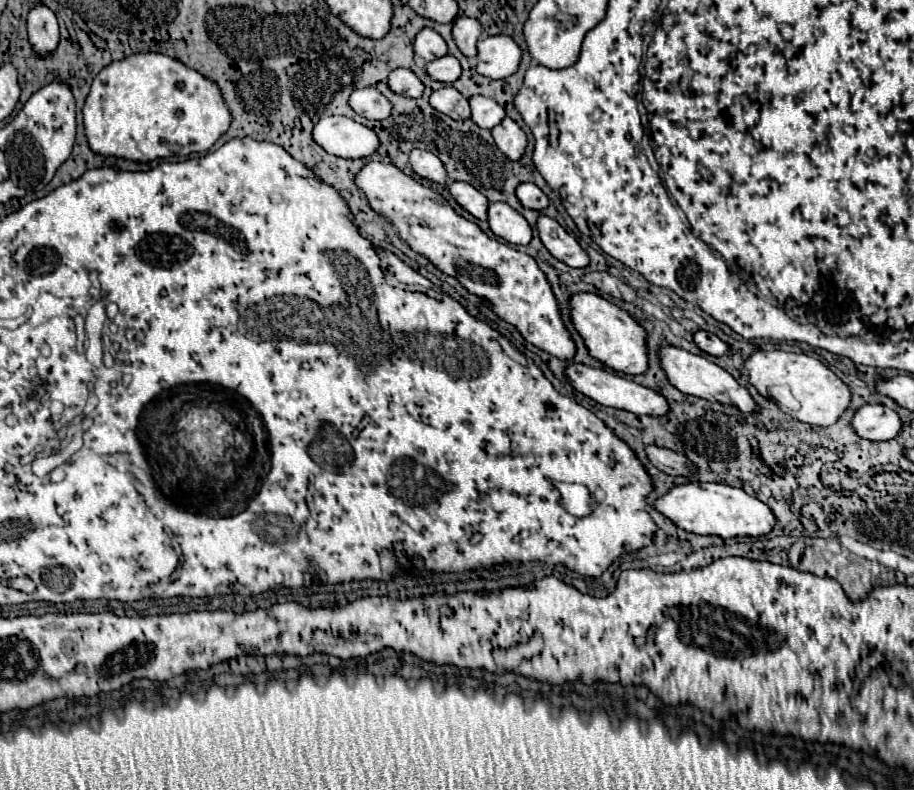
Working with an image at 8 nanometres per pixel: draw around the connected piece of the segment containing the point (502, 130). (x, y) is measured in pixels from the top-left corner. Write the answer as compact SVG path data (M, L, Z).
M510 117L502 119L494 129L492 129L494 141L498 145L498 149L512 161L518 161L528 145L526 133L520 129L520 125L516 121L512 121Z

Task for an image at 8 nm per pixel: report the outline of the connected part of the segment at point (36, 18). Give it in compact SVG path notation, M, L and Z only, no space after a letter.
M36 5L34 9L30 9L28 35L30 35L30 43L36 53L44 55L44 53L56 49L58 39L60 39L60 31L58 31L56 15L50 7Z

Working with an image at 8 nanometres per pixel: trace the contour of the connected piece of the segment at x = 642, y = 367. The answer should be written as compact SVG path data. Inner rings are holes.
M578 293L570 301L572 323L582 335L590 355L614 371L640 375L648 369L648 349L646 349L646 329L624 309L610 303L596 293Z

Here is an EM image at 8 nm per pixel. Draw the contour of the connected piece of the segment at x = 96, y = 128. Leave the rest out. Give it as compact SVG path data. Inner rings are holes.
M136 53L104 67L84 105L92 151L148 163L160 157L208 151L226 133L232 117L214 81L162 53Z

